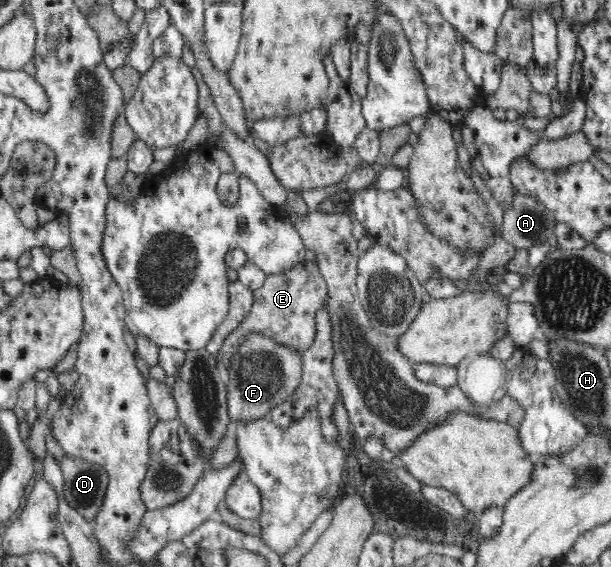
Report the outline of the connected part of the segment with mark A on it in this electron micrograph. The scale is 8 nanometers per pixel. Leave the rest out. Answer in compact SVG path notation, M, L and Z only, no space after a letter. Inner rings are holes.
M513 189L511 207L504 211L500 236L513 247L528 249L531 246L554 241L558 221L536 197L523 195Z

